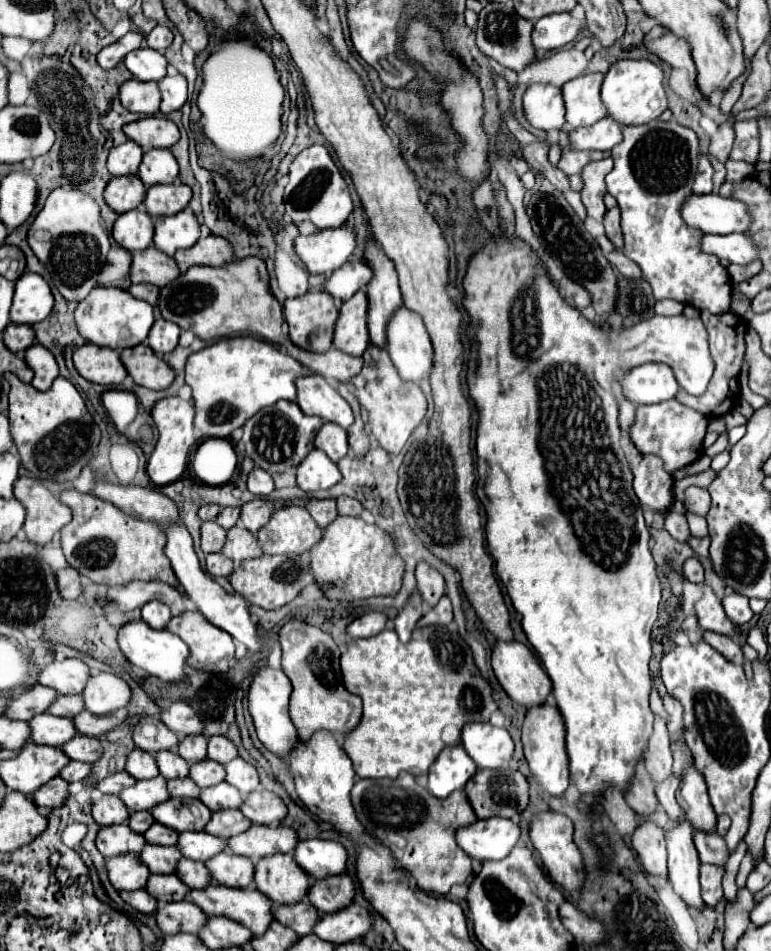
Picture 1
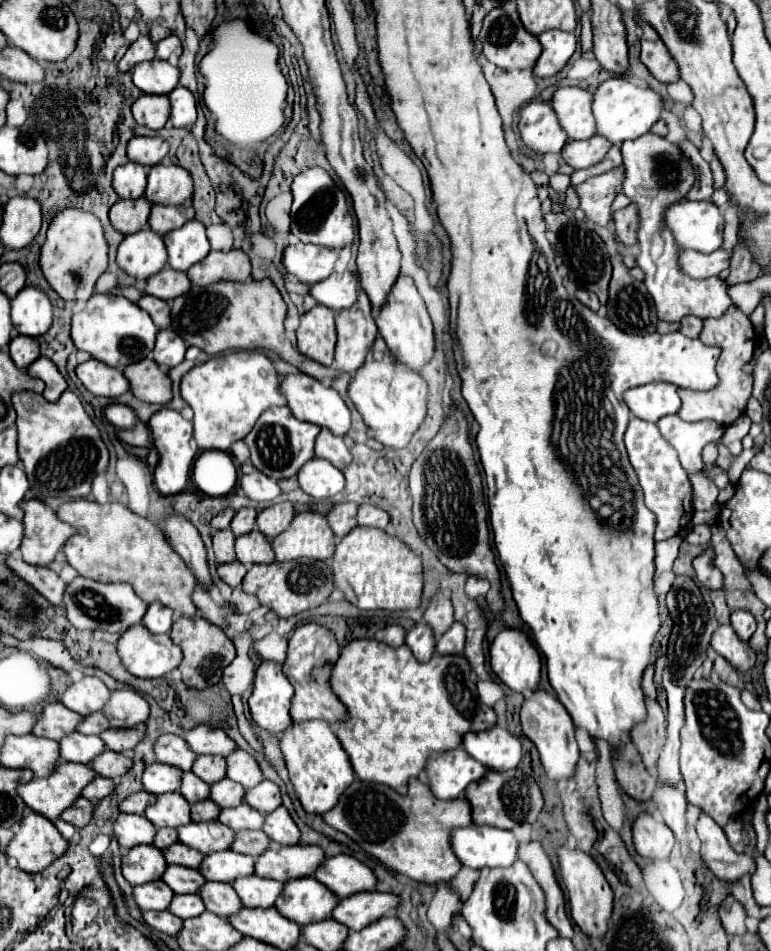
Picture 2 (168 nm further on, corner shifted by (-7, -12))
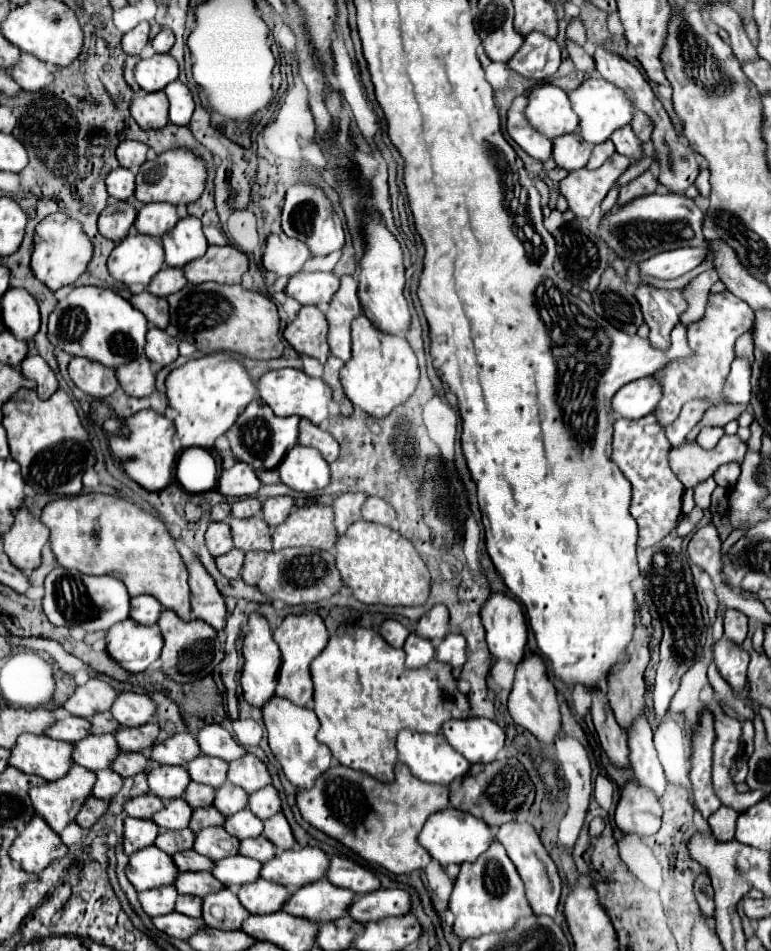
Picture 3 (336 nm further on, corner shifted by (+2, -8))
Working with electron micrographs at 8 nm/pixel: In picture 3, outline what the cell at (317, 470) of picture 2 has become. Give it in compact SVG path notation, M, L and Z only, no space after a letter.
M304 445L292 447L278 467L282 483L294 491L316 491L330 485L330 465L320 451Z

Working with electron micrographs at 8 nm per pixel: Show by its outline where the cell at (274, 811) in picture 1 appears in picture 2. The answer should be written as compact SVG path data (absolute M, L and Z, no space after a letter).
M279 807L277 811L269 813L265 817L265 825L263 825L263 831L277 843L277 845L283 845L283 847L289 847L289 845L297 845L299 843L299 829L297 825L293 823L289 811L285 807Z

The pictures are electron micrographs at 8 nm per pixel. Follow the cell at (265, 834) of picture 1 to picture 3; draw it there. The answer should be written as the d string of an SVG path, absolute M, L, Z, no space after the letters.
M294 847L266 861L260 869L260 877L288 889L296 889L304 883L312 883L314 879L322 879L324 867L328 867L328 855L322 849Z

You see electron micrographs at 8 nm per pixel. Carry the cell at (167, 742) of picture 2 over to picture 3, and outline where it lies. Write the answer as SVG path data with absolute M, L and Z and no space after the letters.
M176 733L168 737L164 743L156 743L150 749L150 757L160 765L186 767L186 763L198 755L200 755L200 749L196 747L196 739L190 733Z

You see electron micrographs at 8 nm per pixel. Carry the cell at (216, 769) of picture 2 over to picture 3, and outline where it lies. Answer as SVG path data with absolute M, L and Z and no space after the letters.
M198 755L196 759L192 759L192 763L188 763L188 773L190 779L196 783L204 783L210 787L222 787L226 783L226 771L228 771L228 763L210 755Z

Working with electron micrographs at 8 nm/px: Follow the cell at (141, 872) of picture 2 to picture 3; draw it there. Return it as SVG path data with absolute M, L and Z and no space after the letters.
M154 845L136 851L136 855L132 855L126 865L126 877L136 887L136 891L172 885L176 873L178 871L172 863L172 857Z

